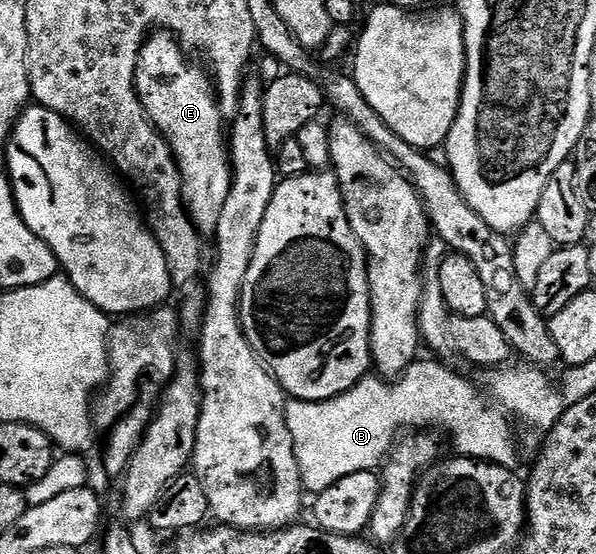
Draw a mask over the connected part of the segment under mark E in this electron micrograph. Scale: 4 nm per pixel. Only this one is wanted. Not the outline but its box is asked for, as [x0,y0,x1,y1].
[134,29,230,236]

